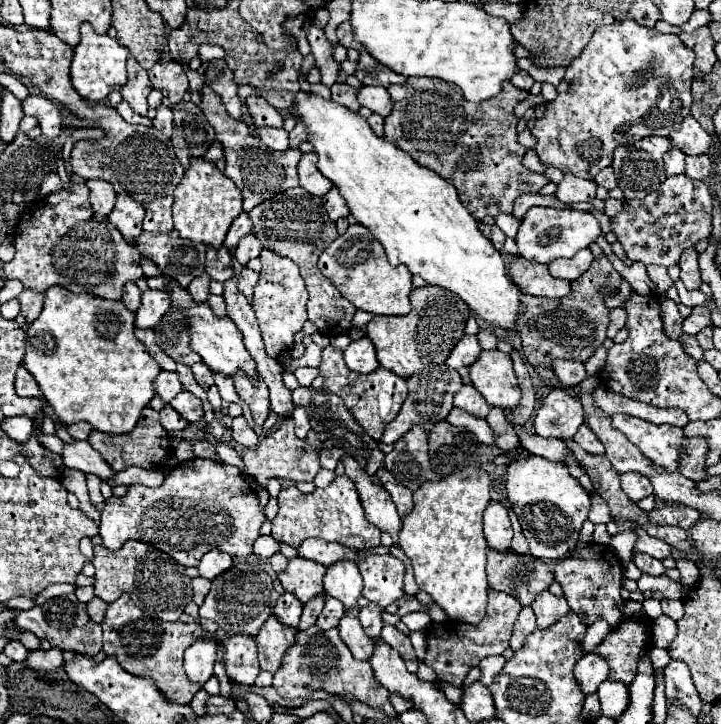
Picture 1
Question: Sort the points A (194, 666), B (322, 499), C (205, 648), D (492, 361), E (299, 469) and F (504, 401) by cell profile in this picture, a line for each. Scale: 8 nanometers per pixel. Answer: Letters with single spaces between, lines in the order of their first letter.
A C
B
D F
E

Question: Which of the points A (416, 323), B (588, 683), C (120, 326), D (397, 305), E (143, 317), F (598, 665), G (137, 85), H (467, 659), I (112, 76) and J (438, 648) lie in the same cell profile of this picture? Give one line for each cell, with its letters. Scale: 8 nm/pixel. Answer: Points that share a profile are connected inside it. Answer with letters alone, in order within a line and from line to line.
A
B F
C
D
E
G
H J
I

